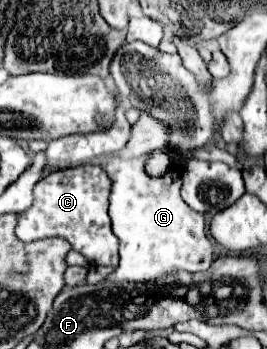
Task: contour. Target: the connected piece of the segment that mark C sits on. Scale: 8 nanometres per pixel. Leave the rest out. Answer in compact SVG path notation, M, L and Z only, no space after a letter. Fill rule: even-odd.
M79 165L79 167L71 167L65 171L55 171L49 173L47 177L43 177L37 185L35 185L35 203L31 209L23 211L19 215L19 223L17 223L17 237L21 241L35 241L41 237L65 237L71 247L75 251L79 251L81 255L85 255L87 259L95 259L99 265L111 265L115 267L119 261L119 241L111 231L111 221L107 215L107 207L109 207L109 177L105 177L103 169L99 169L97 165Z

